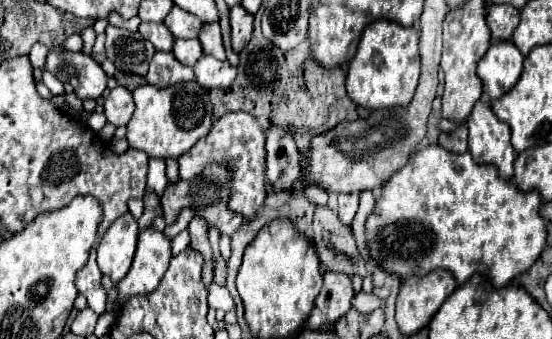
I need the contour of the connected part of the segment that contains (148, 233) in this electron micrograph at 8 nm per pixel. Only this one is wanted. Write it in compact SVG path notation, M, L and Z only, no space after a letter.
M147 228L139 232L139 244L135 252L135 260L131 264L129 274L117 284L117 304L113 308L113 314L117 316L121 306L137 294L153 292L165 274L171 260L171 240L155 230Z

